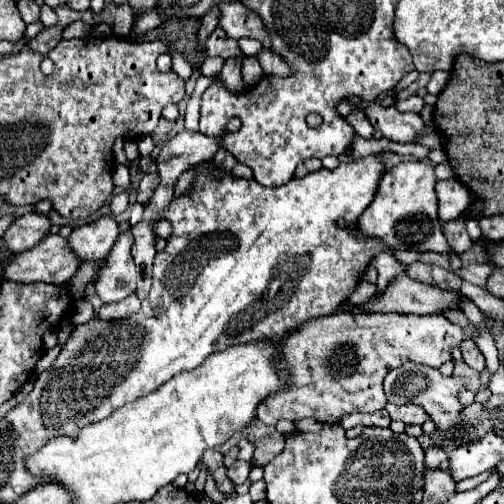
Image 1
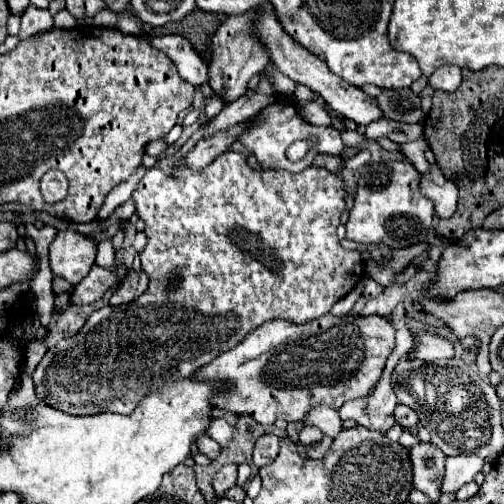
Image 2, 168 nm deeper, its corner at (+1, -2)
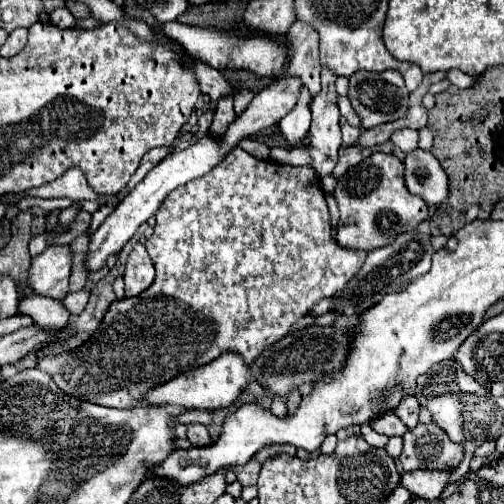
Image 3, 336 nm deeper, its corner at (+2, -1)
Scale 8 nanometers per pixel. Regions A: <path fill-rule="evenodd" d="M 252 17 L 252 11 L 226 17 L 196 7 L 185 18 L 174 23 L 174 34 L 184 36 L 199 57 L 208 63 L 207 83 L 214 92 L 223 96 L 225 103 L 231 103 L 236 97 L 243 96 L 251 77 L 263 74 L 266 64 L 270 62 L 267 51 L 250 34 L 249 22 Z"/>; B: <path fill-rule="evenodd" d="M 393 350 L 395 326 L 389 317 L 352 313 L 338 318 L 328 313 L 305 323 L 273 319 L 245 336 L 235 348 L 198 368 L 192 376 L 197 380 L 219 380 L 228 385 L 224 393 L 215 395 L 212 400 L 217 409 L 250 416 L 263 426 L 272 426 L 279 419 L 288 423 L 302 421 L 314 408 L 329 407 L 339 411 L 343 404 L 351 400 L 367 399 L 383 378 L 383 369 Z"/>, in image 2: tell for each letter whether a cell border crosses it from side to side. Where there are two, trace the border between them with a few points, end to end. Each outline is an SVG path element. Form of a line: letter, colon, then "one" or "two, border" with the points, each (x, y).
A: two, border (226, 17), (211, 36), (209, 62)
B: one

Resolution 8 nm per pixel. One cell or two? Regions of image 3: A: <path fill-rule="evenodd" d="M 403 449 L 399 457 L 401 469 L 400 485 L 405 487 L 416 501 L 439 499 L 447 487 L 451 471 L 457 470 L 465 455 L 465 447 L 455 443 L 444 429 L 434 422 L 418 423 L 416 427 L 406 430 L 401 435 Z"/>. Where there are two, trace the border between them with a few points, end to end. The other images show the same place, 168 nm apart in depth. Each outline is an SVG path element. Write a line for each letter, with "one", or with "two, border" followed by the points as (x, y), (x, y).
A: two, border (401, 470), (430, 468), (450, 471)

